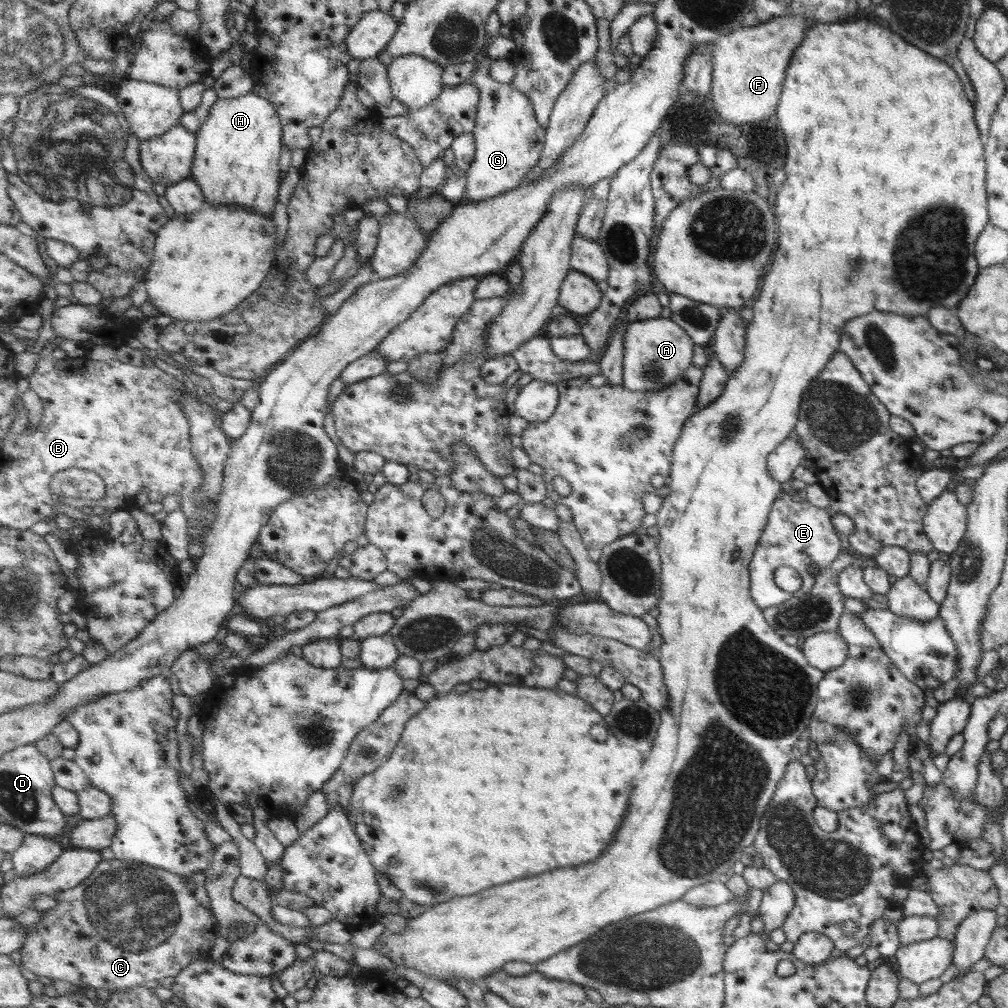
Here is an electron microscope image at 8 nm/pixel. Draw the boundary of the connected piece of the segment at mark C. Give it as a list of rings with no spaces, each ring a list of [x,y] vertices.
[[[117,858],[102,860],[90,878],[85,879],[83,884],[59,892],[54,897],[58,902],[57,905],[45,911],[41,922],[37,922],[30,928],[29,936],[27,936],[23,948],[19,951],[24,968],[35,975],[45,976],[49,979],[65,980],[84,990],[91,987],[94,989],[105,988],[112,992],[139,985],[149,988],[159,988],[159,986],[162,986],[171,989],[173,984],[175,984],[177,976],[184,968],[187,968],[193,961],[209,958],[211,950],[215,948],[214,939],[215,934],[217,934],[217,917],[209,911],[209,907],[205,907],[205,905],[199,902],[195,891],[187,886],[187,877],[164,868],[157,868],[150,864],[137,863],[135,861],[119,860]]]

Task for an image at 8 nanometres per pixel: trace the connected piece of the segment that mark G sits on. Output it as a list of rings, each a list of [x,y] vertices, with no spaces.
[[[493,60],[479,64],[472,83],[480,90],[480,102],[475,125],[476,157],[465,174],[468,188],[466,201],[485,200],[513,191],[523,184],[526,175],[539,164],[546,146],[546,128],[539,124],[530,96],[517,90],[513,84],[503,84],[489,75]]]

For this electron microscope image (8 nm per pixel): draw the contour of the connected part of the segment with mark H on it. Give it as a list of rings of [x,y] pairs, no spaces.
[[[253,91],[240,98],[219,99],[196,135],[198,148],[192,177],[201,186],[206,202],[211,205],[251,207],[267,217],[272,217],[281,184],[279,156],[283,146],[283,123],[274,103],[263,95],[253,94]]]

